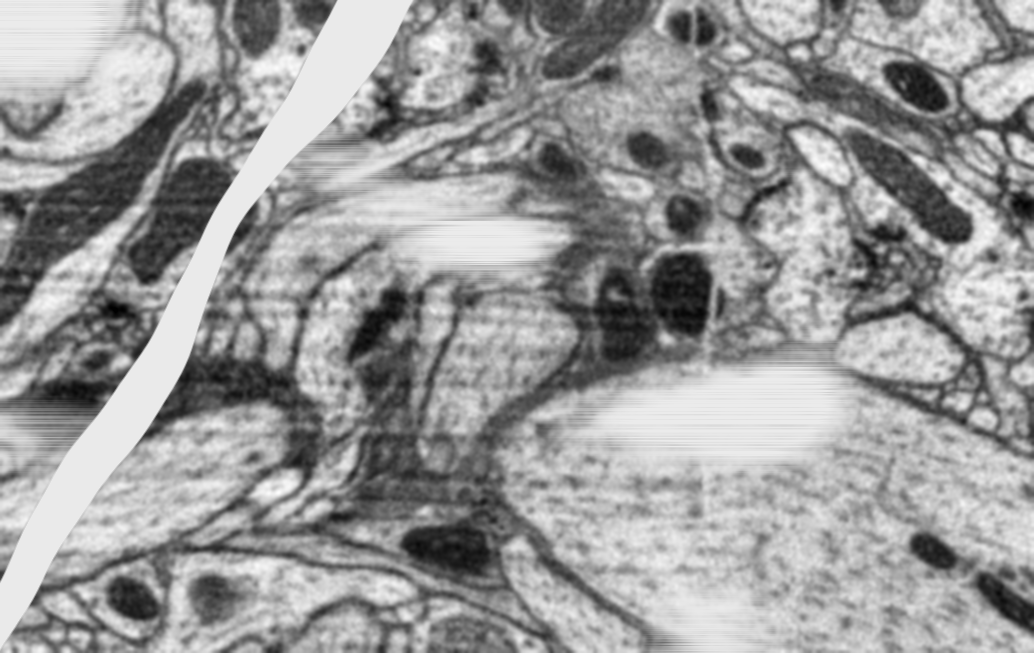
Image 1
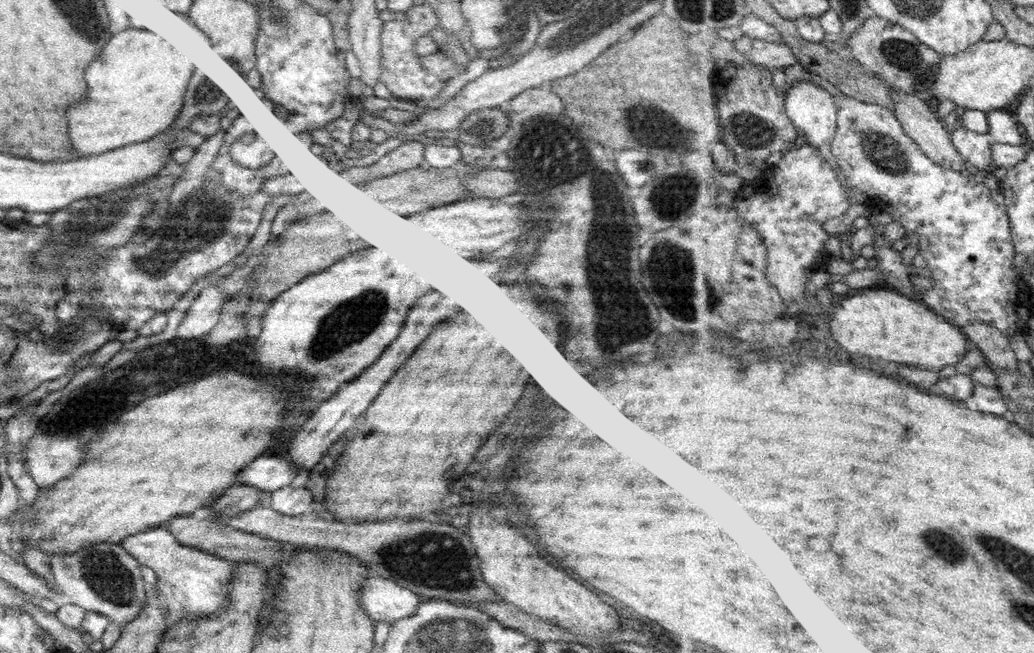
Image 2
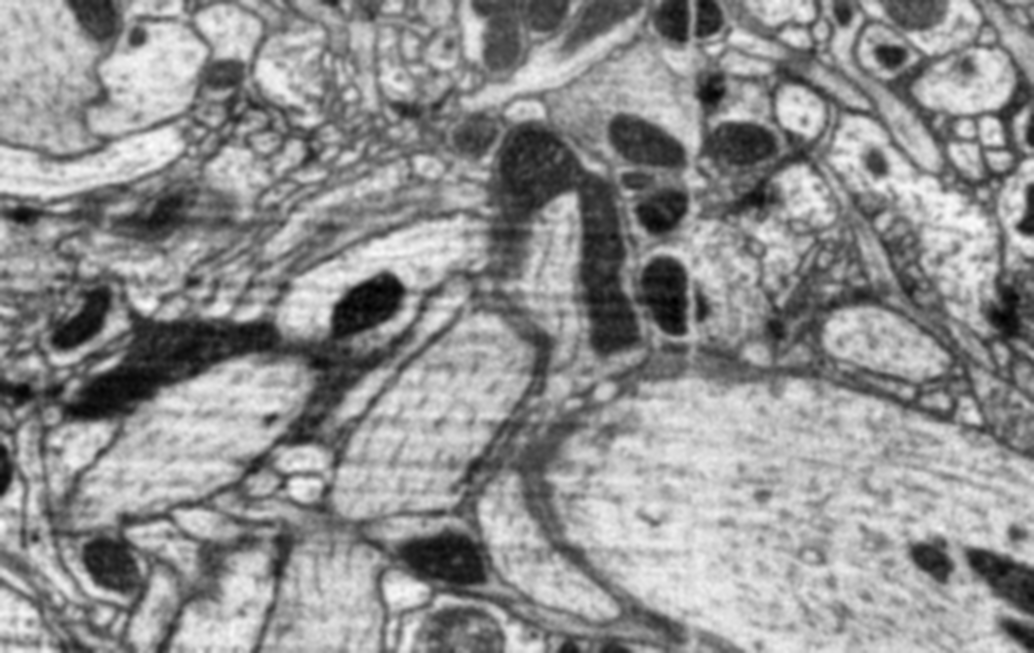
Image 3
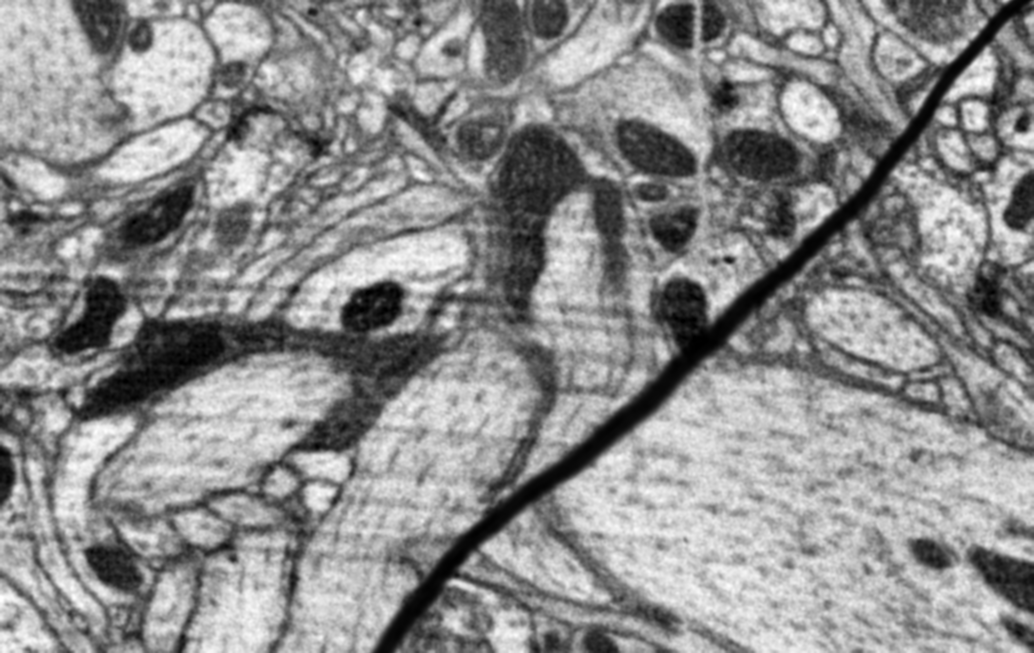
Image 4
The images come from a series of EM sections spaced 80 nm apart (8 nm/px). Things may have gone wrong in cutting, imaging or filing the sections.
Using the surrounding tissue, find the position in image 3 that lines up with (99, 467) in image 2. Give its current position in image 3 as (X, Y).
(108, 458)

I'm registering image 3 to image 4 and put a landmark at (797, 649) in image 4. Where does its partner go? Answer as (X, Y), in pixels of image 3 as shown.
(801, 652)

